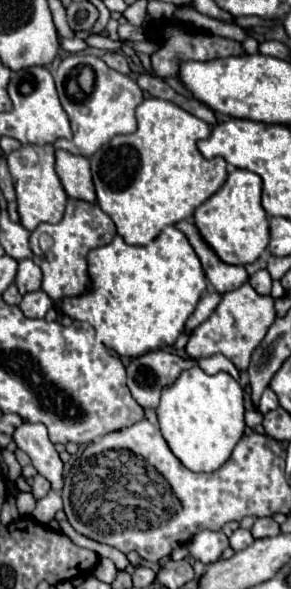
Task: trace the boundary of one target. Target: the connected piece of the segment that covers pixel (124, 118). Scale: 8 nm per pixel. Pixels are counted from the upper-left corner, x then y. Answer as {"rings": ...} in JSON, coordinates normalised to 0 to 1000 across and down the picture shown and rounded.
{"rings":[[[261,90],[261,93],[234,93],[227,100],[213,100],[186,134],[192,134],[206,175],[220,188],[234,192],[234,202],[254,222],[254,236],[192,239],[186,243],[192,253],[220,253],[247,263],[316,267],[392,229],[467,222],[460,188],[488,175],[488,151],[454,131],[378,117],[330,93]]]}

